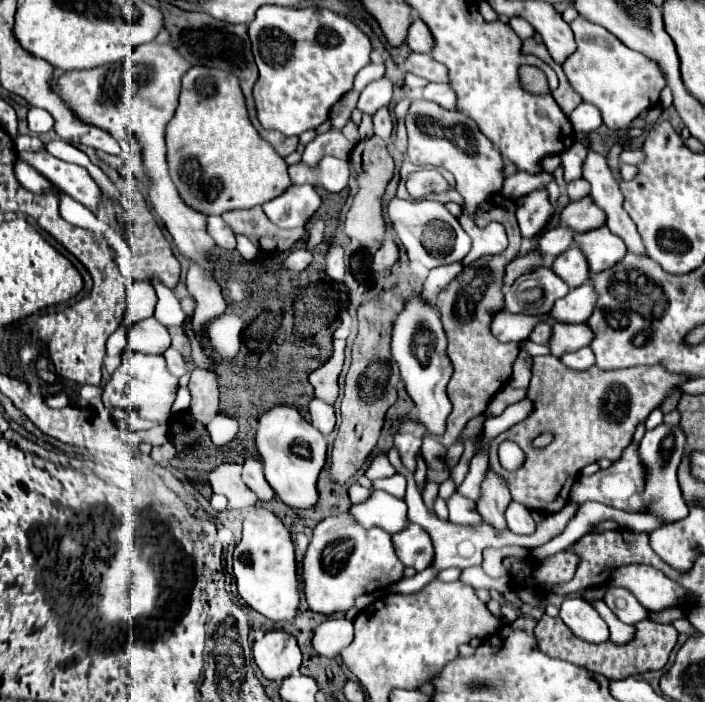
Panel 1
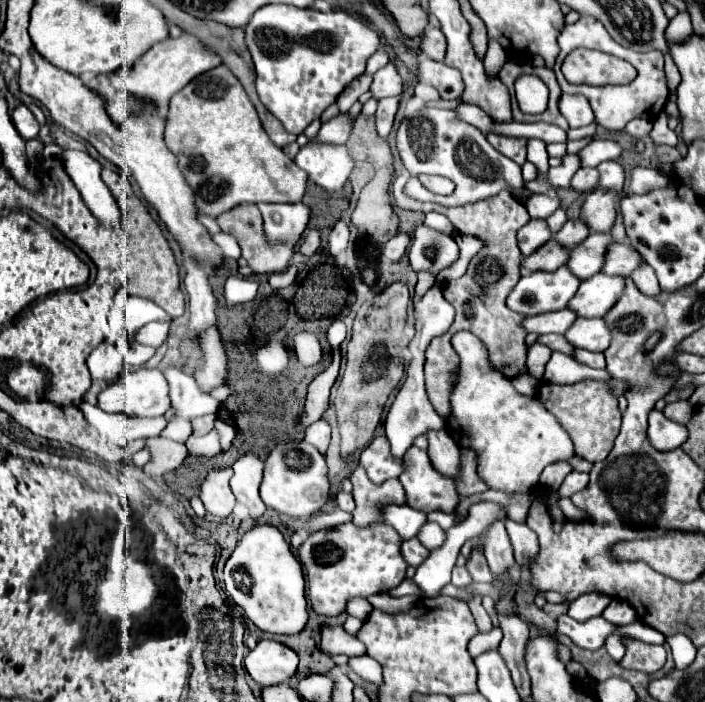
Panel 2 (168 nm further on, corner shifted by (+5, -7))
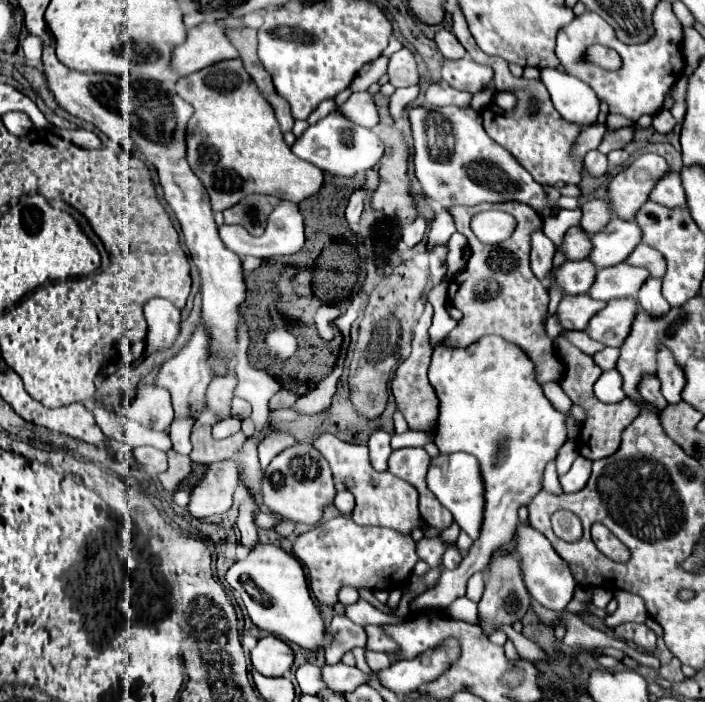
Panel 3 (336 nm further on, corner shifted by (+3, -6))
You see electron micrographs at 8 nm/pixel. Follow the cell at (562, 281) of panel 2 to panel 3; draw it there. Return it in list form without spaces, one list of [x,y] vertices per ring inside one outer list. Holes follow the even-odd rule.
[[[590,259],[582,261],[566,261],[556,271],[556,283],[558,287],[568,295],[580,295],[588,293],[594,279],[596,279],[596,265]]]

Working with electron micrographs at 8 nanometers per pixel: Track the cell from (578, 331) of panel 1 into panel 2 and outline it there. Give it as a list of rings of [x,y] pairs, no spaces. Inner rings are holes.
[[[576,318],[564,336],[574,348],[586,348],[592,352],[604,352],[610,344],[610,330],[602,318]]]

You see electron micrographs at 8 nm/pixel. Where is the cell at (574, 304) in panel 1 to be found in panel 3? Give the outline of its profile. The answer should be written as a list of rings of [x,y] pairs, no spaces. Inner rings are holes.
[[[626,261],[614,265],[614,267],[598,269],[596,283],[592,285],[590,295],[600,301],[620,299],[620,297],[628,297],[628,295],[636,297],[636,291],[640,291],[642,283],[648,277],[650,277],[648,269],[628,265]]]

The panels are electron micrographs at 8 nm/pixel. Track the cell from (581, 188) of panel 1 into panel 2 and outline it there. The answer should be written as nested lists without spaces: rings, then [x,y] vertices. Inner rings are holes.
[[[580,168],[574,174],[570,188],[576,190],[576,192],[590,192],[590,190],[596,188],[596,184],[598,184],[598,172],[596,172],[596,168]]]

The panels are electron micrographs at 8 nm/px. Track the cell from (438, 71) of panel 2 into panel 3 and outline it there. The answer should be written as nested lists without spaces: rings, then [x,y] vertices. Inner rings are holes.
[[[464,57],[460,61],[446,61],[442,67],[442,79],[460,91],[484,91],[492,85],[494,71],[488,65],[480,65]]]

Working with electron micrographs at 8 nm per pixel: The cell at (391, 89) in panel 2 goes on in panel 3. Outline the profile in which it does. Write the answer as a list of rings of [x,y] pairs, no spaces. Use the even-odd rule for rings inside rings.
[[[402,47],[398,53],[394,53],[390,57],[388,77],[390,77],[390,83],[396,87],[408,87],[412,83],[418,83],[416,57],[414,57],[412,49]]]

